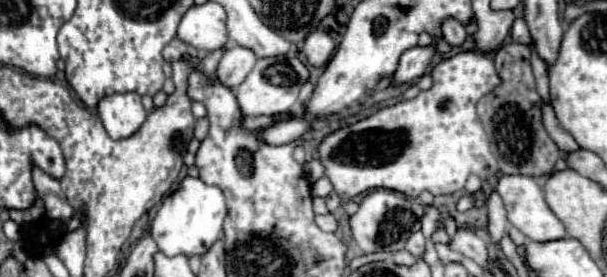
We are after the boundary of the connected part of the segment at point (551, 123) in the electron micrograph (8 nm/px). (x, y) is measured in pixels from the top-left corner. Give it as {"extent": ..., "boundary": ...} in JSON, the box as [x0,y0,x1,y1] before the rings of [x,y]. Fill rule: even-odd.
{"extent":[543,105,579,153],"boundary":[[[543,105],[543,125],[549,133],[549,137],[555,141],[555,145],[565,151],[565,153],[573,153],[579,149],[579,145],[575,143],[575,139],[559,125],[557,117],[555,117],[555,111],[551,105]]]}

